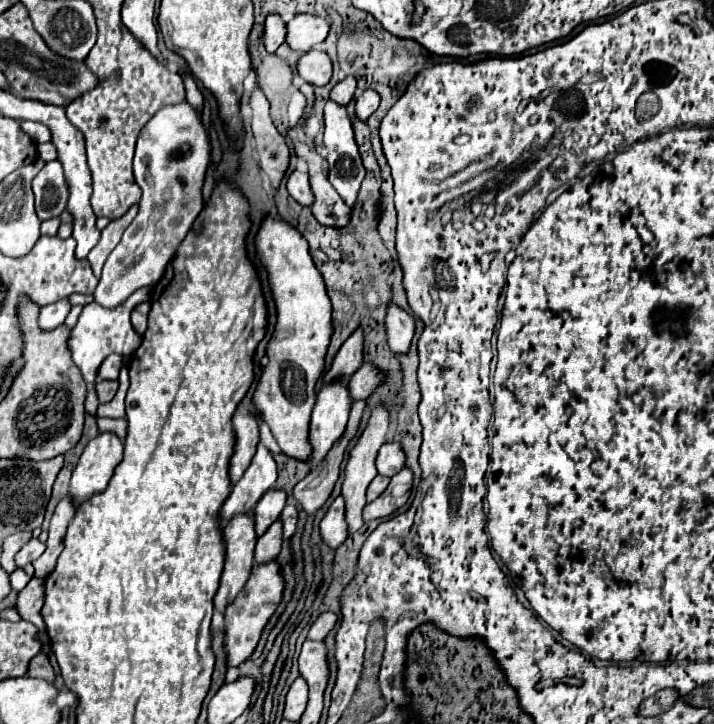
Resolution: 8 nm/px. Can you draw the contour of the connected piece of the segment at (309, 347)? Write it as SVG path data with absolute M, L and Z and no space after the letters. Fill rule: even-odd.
M267 213L255 233L255 251L257 251L257 259L261 261L261 265L267 271L267 279L269 279L269 287L271 287L271 295L275 301L275 309L277 309L277 323L275 323L275 331L269 339L267 345L267 367L263 367L263 373L259 377L257 389L253 393L253 403L259 409L261 419L265 419L265 423L271 427L273 437L277 439L281 451L289 457L295 459L309 459L311 455L311 445L307 439L309 433L309 417L311 417L311 409L315 403L315 383L319 379L319 375L323 373L325 367L325 353L329 347L329 339L333 333L331 327L331 303L325 291L325 283L321 273L317 271L311 255L309 255L309 243L305 241L305 237L301 237L301 233L297 229L293 229L293 225L289 225L283 219L275 219L271 213Z

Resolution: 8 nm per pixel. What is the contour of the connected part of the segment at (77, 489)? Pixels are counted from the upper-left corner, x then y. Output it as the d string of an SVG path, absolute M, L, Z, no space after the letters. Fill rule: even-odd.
M99 433L87 443L69 483L69 499L75 507L107 487L121 457L123 445L115 433Z

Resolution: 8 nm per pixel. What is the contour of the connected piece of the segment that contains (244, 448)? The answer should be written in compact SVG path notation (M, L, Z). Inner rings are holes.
M235 415L233 427L235 427L235 453L229 461L231 485L235 485L241 479L259 443L259 423L255 415Z

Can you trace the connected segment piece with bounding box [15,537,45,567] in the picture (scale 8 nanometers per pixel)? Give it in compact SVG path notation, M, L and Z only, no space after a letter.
M31 539L27 545L23 545L23 549L15 555L15 565L17 567L25 567L27 563L31 563L31 561L35 561L41 553L45 551L45 543L41 543L39 539Z

